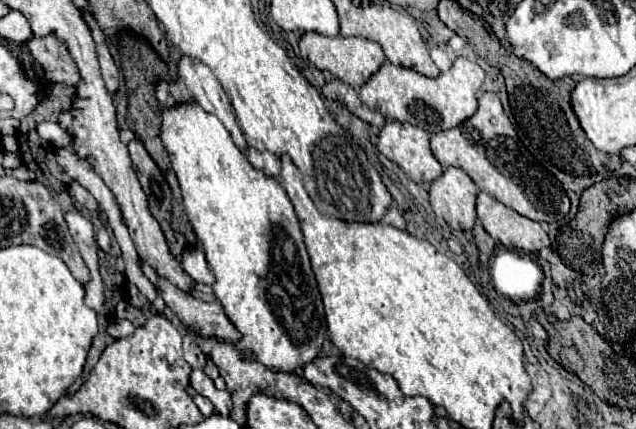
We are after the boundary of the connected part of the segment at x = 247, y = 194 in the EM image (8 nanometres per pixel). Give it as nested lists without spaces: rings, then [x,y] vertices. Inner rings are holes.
[[[197,102],[161,108],[159,136],[177,174],[189,222],[197,238],[203,242],[209,268],[215,272],[217,282],[213,292],[223,304],[229,320],[243,334],[243,340],[237,342],[239,350],[253,354],[255,360],[273,370],[299,372],[305,362],[317,358],[327,324],[299,220],[283,186],[263,170],[253,168],[247,156],[233,144],[231,134],[225,130],[219,118],[205,112]]]

